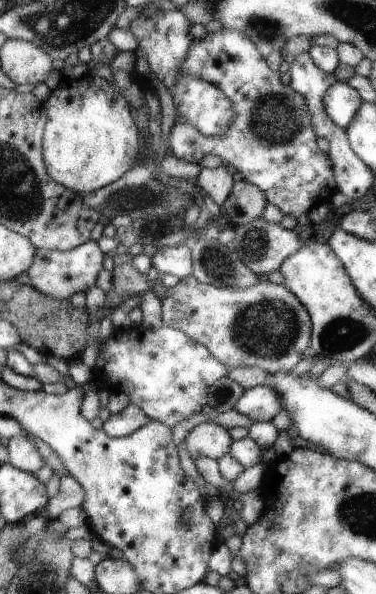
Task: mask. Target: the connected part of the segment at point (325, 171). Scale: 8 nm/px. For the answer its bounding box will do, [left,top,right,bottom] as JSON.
[170,29,337,225]

